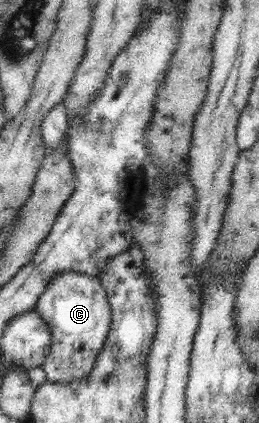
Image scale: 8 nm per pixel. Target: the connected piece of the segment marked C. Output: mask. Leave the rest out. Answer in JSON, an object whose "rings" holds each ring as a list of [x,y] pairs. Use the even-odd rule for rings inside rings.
{"rings":[[[74,271],[60,273],[49,282],[34,309],[41,314],[43,321],[51,330],[49,353],[41,364],[46,373],[46,381],[59,384],[83,379],[91,372],[111,327],[111,306],[107,301],[107,292],[99,278]]]}

